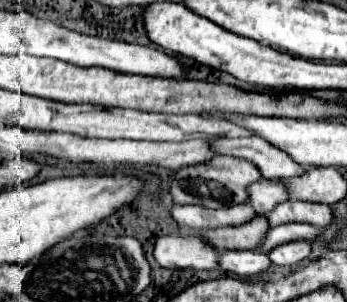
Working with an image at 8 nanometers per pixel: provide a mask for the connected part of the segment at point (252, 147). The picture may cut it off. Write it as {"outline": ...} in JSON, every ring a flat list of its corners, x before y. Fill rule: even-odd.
{"outline":[[259,136,249,138,211,138,213,148,225,156,239,156,251,160,263,174,263,178,293,178,307,172,305,166,295,164,287,152,279,152,273,144]]}

